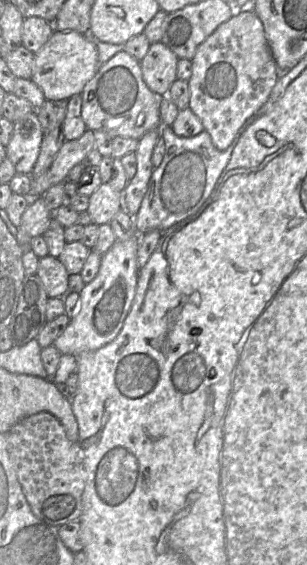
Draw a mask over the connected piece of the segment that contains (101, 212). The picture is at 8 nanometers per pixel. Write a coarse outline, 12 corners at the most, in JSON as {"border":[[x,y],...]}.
{"border":[[102,183],[89,197],[94,224],[109,224],[123,209],[123,192]]}

